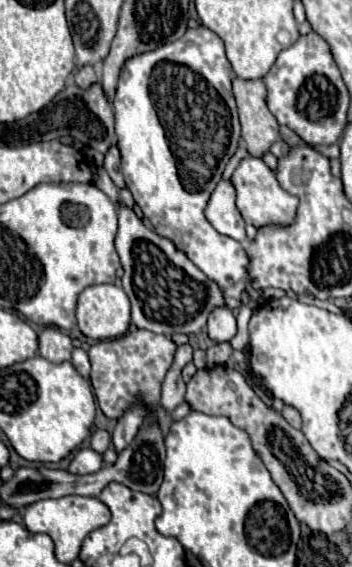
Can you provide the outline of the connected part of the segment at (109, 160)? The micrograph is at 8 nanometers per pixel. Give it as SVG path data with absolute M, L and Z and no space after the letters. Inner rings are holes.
M112 144L110 150L106 152L106 156L104 156L104 168L110 174L112 182L118 188L124 188L124 178L122 178L122 172L120 172L120 152L118 152L116 144Z

